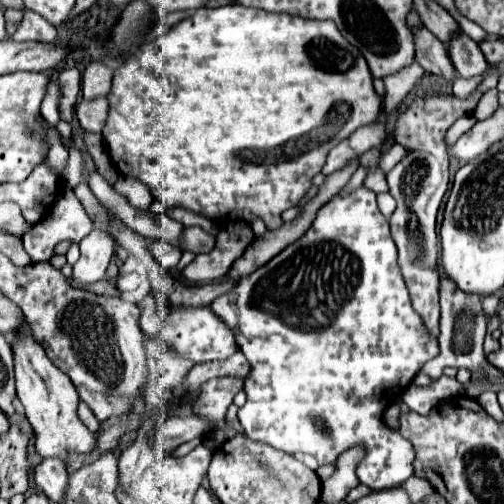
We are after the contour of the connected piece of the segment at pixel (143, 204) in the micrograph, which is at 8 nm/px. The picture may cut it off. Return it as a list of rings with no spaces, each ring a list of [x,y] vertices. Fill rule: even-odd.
[[[121,177],[115,183],[115,191],[119,195],[123,195],[129,201],[129,205],[139,209],[139,211],[147,211],[151,207],[151,203],[153,203],[153,195],[147,189],[147,185],[143,185],[141,181],[135,181],[131,177]]]

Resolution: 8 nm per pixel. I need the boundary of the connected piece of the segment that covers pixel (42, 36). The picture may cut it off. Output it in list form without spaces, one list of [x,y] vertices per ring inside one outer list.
[[[23,9],[23,19],[17,27],[17,31],[13,33],[15,41],[55,41],[57,39],[57,31],[51,23],[47,23],[39,13],[31,11],[31,9]]]

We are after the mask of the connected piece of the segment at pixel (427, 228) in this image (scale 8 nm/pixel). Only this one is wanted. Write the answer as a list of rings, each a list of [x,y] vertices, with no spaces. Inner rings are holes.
[[[497,73],[487,75],[483,83],[465,99],[459,99],[455,95],[433,95],[425,99],[415,99],[395,121],[393,139],[407,149],[407,157],[403,157],[401,163],[397,163],[387,173],[389,193],[397,201],[397,209],[389,217],[389,223],[393,241],[399,249],[399,269],[409,289],[413,309],[423,319],[423,325],[431,337],[439,337],[439,241],[435,235],[435,219],[449,185],[449,155],[445,145],[445,133],[459,117],[473,115],[481,95],[493,89],[497,85],[497,79]]]

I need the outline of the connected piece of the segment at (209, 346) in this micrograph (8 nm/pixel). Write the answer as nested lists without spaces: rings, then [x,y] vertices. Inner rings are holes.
[[[201,307],[201,309],[185,309],[185,311],[175,311],[165,319],[165,349],[173,347],[179,355],[185,359],[191,359],[193,363],[205,363],[205,361],[219,361],[227,359],[233,353],[239,351],[235,333],[213,313],[211,307]]]

